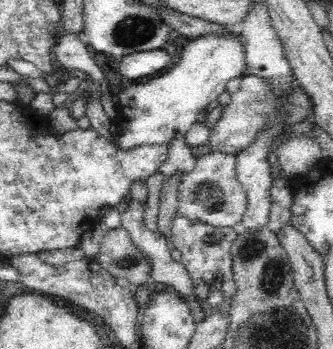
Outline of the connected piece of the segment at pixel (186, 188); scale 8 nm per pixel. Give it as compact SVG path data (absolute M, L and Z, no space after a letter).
M211 150L197 158L194 166L185 174L178 192L177 212L193 221L216 226L241 225L246 206L246 195L235 173L235 155Z

